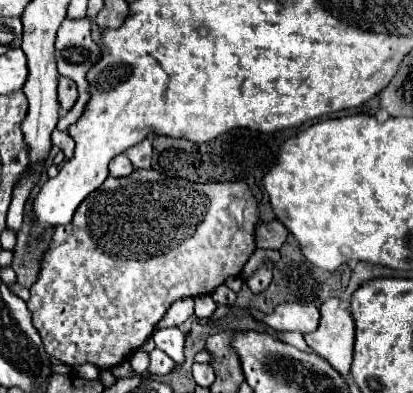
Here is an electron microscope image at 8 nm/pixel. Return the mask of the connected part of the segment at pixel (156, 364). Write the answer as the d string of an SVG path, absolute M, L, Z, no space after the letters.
M154 349L154 351L150 353L150 367L148 367L150 373L154 373L154 375L166 375L166 373L170 373L174 367L176 367L176 363L174 363L164 351Z

